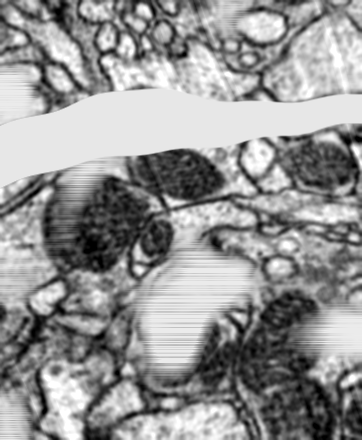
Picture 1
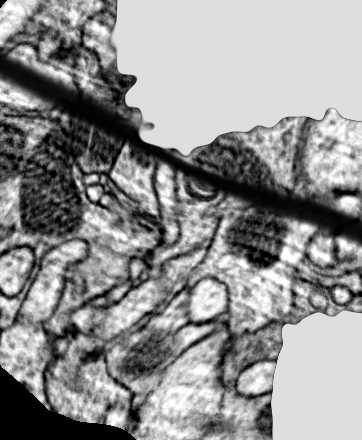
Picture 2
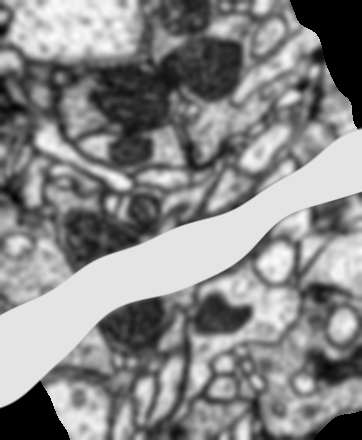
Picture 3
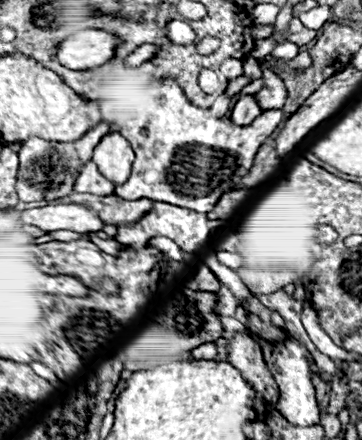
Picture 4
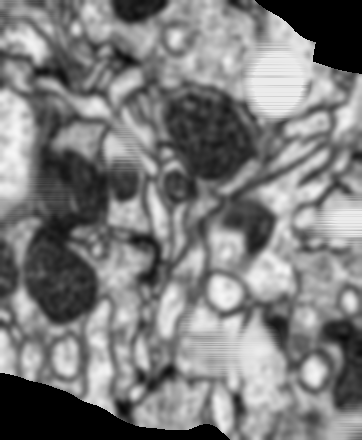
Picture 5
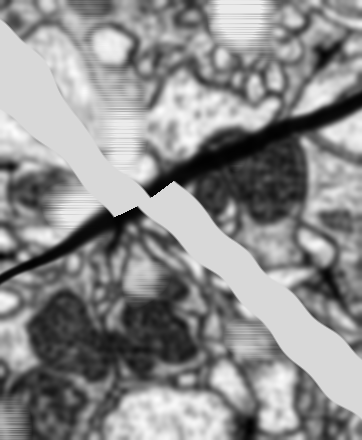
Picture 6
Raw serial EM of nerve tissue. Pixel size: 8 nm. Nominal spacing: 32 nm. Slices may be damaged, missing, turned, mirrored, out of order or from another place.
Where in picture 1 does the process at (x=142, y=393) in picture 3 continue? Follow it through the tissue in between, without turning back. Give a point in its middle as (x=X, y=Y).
(x=53, y=74)

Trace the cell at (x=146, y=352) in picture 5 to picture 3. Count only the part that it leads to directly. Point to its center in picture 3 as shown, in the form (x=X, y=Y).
(x=289, y=97)

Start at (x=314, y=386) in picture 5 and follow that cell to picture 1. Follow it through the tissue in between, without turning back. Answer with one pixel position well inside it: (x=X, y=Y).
(x=262, y=27)

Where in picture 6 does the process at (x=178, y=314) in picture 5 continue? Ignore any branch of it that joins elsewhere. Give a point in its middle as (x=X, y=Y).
(x=48, y=237)

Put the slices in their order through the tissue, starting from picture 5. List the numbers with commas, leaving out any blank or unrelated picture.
5, 3, 2, 4, 6, 1

